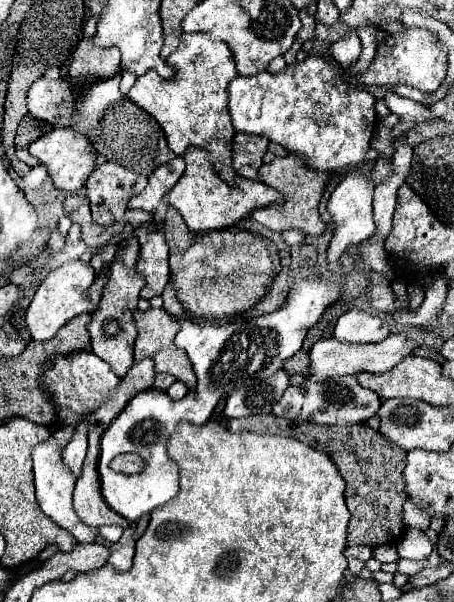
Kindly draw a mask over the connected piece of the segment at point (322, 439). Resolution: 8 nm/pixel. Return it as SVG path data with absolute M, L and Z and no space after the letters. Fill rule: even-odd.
M257 414L251 418L229 420L231 432L257 432L257 434L283 434L309 444L315 450L321 450L333 456L333 464L341 472L341 478L347 482L345 500L351 512L347 546L381 546L381 544L399 544L405 534L403 524L403 502L407 498L403 468L407 462L407 452L395 448L383 434L371 430L367 424L351 426L321 426L313 422L293 422L279 418L275 414Z

